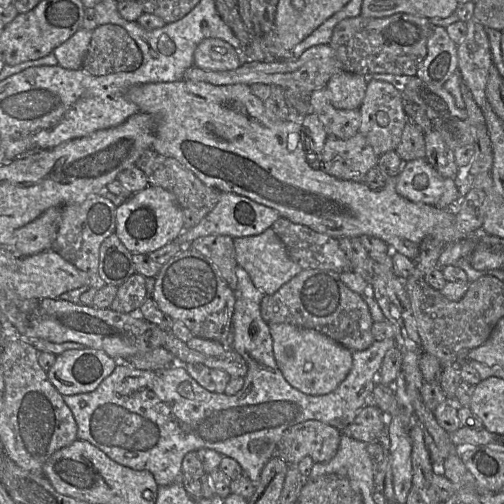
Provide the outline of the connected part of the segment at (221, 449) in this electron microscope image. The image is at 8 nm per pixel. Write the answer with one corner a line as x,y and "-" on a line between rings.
237,264
236,304
232,317
232,348
246,361
248,371
244,385
234,395
213,393
202,387
186,371
184,365
150,371
139,370
125,362
118,362
114,371
92,392
63,396
77,423
77,439
85,440
102,450
113,461
134,470
151,472
159,486
181,482
182,461
191,451
208,448
235,459
245,474
257,484
265,464
276,454
282,434
289,427
317,420
337,429
353,421
357,413
370,401
378,373
386,352
396,346
394,339
374,341
363,351
352,351
352,367
346,378
331,393
312,396
292,387
279,370
273,354
273,340
269,325
261,316
261,301
266,295
253,283
249,274

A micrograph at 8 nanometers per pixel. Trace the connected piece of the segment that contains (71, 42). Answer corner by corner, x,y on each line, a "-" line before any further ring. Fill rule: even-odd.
83,28
75,32
68,40
53,50
59,66
69,70
77,70
82,67
87,53
92,31

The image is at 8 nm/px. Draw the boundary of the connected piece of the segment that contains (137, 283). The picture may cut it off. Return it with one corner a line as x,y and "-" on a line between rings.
135,273
118,287
110,308
120,313
138,313
147,297
146,278

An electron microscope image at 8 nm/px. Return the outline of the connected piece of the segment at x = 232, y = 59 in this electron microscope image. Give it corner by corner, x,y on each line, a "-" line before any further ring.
218,38
203,39
194,51
194,65
204,70
232,71
244,63
237,49

